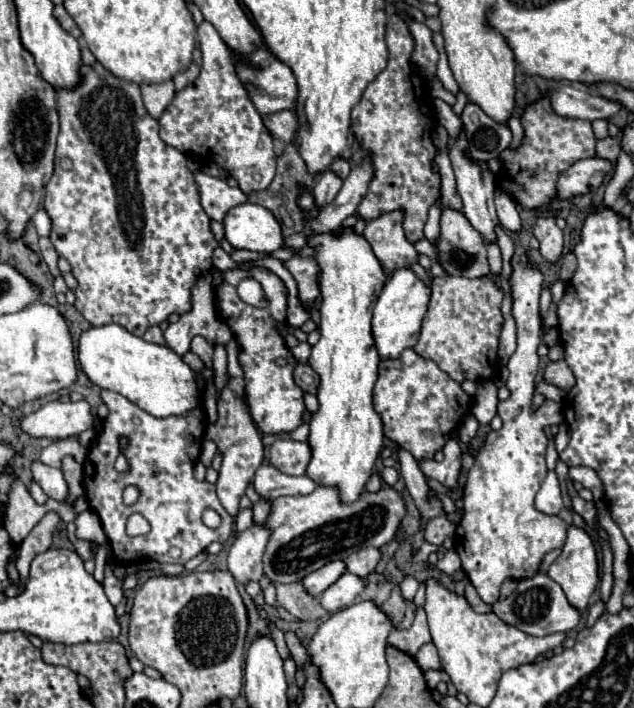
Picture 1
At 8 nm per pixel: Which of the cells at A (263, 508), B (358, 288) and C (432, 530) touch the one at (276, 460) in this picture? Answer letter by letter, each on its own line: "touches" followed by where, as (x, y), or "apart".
A: apart
B: touches (309, 457)
C: apart

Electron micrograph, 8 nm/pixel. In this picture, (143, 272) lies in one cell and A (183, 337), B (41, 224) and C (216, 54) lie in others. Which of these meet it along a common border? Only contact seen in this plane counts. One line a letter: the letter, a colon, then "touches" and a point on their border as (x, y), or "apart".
A: touches (191, 292)
B: touches (50, 219)
C: touches (167, 142)

